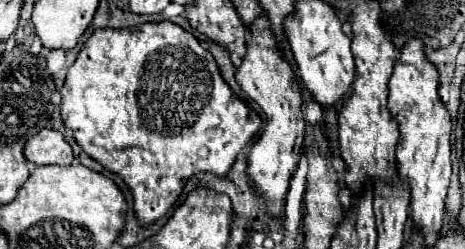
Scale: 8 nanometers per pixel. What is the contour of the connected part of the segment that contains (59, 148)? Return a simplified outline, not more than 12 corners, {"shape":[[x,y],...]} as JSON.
{"shape":[[56,129],[26,143],[36,165],[72,165],[74,151]]}

